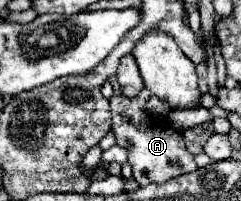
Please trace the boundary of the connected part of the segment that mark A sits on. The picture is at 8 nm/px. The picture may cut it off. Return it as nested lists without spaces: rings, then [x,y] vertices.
[[[142,88],[136,98],[128,98],[124,94],[114,94],[110,98],[112,112],[112,132],[116,134],[116,144],[128,150],[128,164],[132,166],[132,178],[140,184],[164,184],[174,176],[182,176],[198,170],[194,156],[186,150],[182,132],[170,128],[164,120],[154,120],[146,112],[146,102],[152,94]]]

